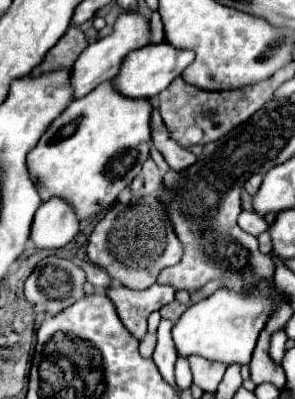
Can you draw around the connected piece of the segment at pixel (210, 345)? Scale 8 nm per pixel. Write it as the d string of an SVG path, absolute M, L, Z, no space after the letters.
M259 287L247 295L233 293L229 289L215 291L211 297L201 299L191 305L179 321L173 325L173 343L179 357L199 355L209 361L219 361L225 365L247 365L251 361L253 347L257 343L259 331L263 329L269 313L273 311L273 303L269 301L267 287Z

